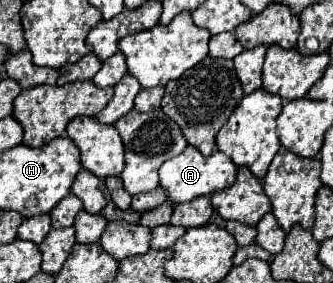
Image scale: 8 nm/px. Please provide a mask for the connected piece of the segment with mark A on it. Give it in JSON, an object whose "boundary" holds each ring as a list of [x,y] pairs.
{"boundary":[[[186,146],[186,150],[182,154],[164,162],[162,168],[158,170],[158,174],[160,174],[160,186],[166,190],[168,200],[172,204],[182,204],[182,202],[190,202],[198,196],[208,196],[212,192],[228,188],[236,180],[236,166],[222,152],[214,152],[206,158],[194,146]]]}

